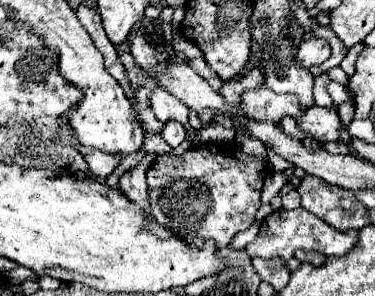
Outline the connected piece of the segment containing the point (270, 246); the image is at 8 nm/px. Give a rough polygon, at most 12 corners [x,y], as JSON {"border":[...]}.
{"border":[[303,207],[273,211],[247,245],[251,259],[297,249],[347,255],[357,229],[337,231]]}

